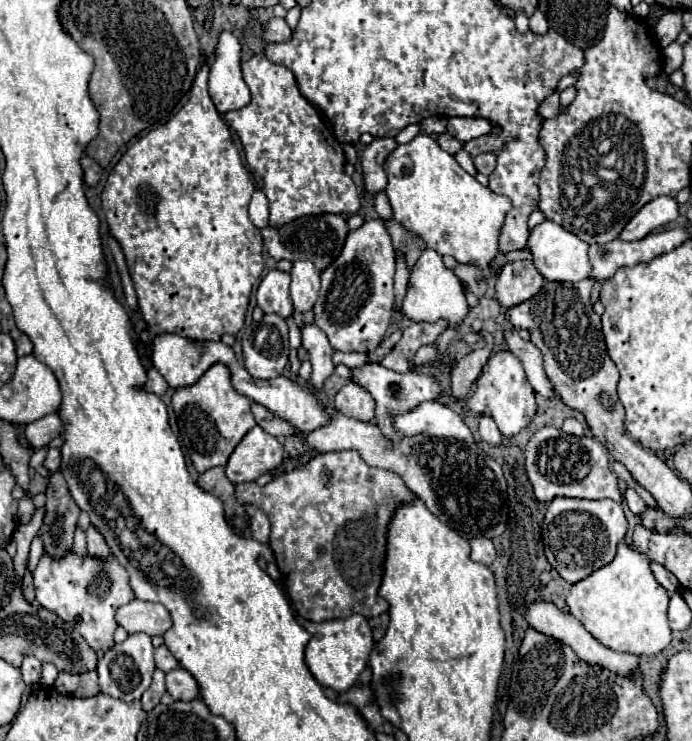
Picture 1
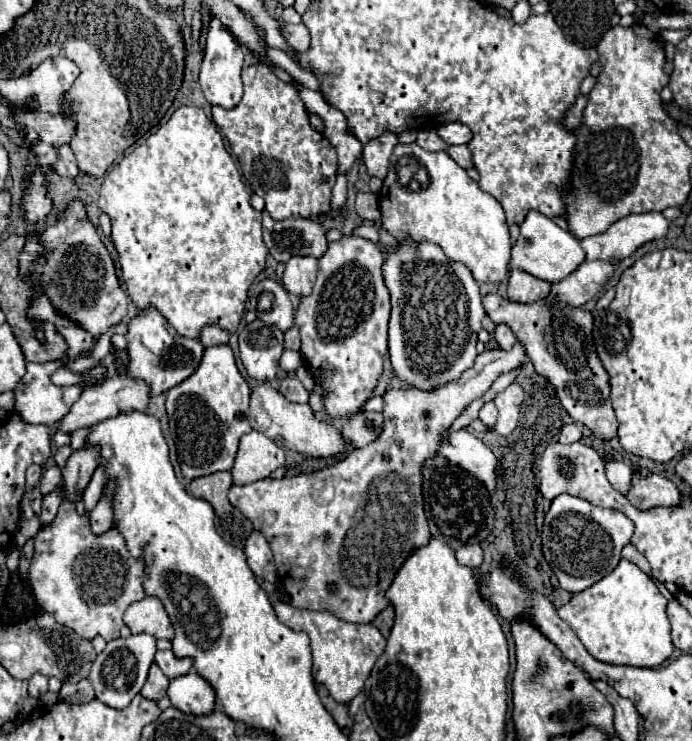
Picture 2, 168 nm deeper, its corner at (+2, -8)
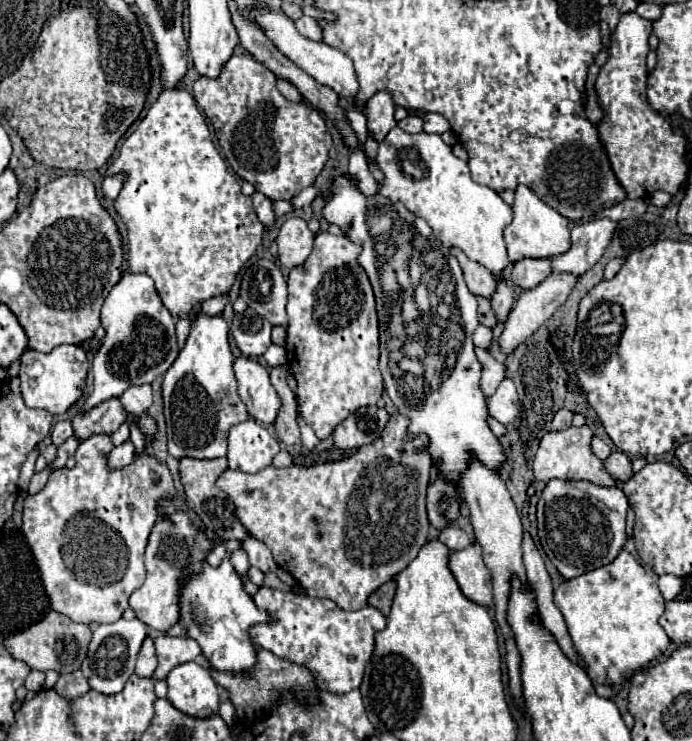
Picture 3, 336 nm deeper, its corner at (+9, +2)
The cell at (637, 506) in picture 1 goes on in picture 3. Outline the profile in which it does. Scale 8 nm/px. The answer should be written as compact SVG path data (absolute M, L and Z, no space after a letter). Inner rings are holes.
M594 436L594 438L592 438L592 452L594 452L600 460L606 460L606 458L608 458L608 454L612 452L612 448L610 448L602 438Z

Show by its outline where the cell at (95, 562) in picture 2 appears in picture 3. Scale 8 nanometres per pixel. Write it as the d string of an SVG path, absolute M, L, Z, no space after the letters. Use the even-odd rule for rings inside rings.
M94 434L82 440L76 450L76 466L52 470L46 486L24 500L22 532L40 570L50 604L56 612L82 624L108 624L124 614L130 594L142 586L146 576L144 548L158 518L158 498L174 498L172 474L162 460L144 454L130 466L112 470L108 466L110 450L114 450L110 434Z

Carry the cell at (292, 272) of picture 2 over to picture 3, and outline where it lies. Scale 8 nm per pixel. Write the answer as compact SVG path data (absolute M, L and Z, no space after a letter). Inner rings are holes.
M290 216L280 226L276 244L278 244L278 260L286 268L294 268L294 266L300 266L312 252L314 234L310 232L304 218Z

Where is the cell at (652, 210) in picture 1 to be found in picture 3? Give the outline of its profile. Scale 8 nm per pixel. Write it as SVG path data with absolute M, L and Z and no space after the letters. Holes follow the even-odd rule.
M610 218L592 220L586 224L572 224L572 246L568 252L552 258L552 272L566 272L572 276L588 272L604 254L614 230L616 222Z

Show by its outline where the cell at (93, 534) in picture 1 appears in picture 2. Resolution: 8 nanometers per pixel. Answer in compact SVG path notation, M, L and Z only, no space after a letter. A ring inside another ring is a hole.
M113 482L105 488L107 494L101 496L99 504L95 506L95 510L89 514L89 520L91 520L91 532L95 536L101 536L105 534L109 528L111 528L111 504L109 504L109 496L111 496L111 490L113 490Z

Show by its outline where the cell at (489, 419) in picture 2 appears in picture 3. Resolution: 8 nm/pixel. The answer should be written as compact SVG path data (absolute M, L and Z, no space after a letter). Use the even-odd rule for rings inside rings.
M478 348L476 356L478 356L478 360L484 366L482 378L480 378L480 388L486 394L486 398L490 398L496 392L498 384L506 378L506 366L502 362L498 362L494 356L490 356L486 350Z

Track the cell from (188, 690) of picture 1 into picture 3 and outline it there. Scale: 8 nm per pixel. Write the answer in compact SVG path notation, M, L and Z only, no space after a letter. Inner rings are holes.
M198 662L176 666L168 678L168 700L180 712L194 718L210 718L218 714L218 686L208 668Z

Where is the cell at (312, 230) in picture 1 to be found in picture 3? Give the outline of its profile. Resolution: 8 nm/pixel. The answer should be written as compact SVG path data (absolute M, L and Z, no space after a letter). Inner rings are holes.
M254 192L254 194L252 194L252 204L254 204L254 210L256 210L260 222L262 222L264 226L272 226L272 224L274 224L272 200L266 198L266 196L260 194L260 192Z

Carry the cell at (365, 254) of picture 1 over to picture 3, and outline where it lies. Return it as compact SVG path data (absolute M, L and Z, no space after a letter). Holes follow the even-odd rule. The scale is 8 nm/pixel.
M318 232L310 258L306 258L302 266L294 266L288 276L288 338L284 348L288 368L298 382L298 412L320 440L326 440L336 426L360 406L376 404L384 392L382 374L378 368L378 318L374 294L366 272L356 262L360 250L362 248L350 242L346 236Z

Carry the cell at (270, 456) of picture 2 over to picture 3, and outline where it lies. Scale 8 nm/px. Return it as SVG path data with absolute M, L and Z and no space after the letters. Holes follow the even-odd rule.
M246 420L230 428L228 468L256 474L272 464L280 452L280 442L256 420Z

